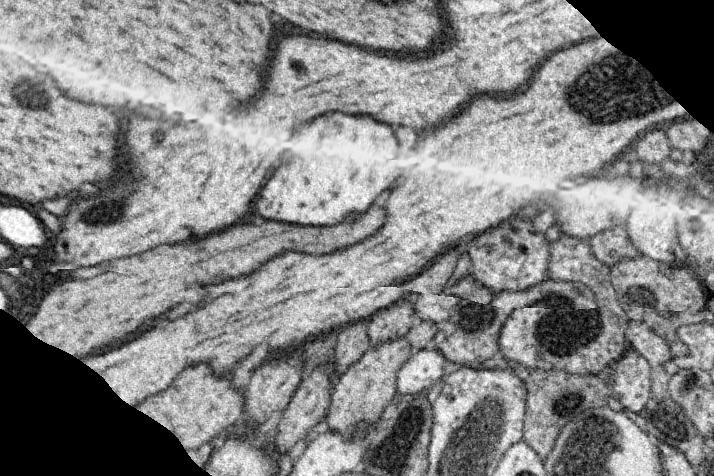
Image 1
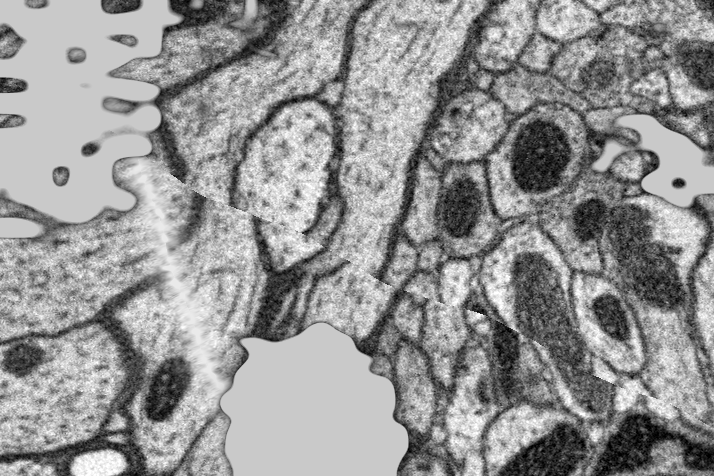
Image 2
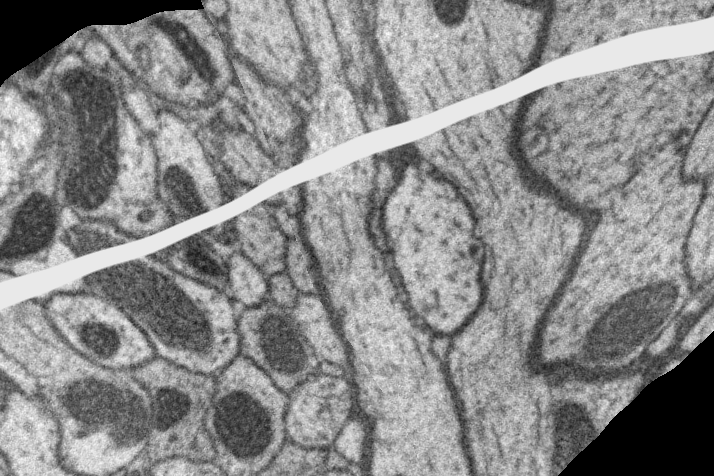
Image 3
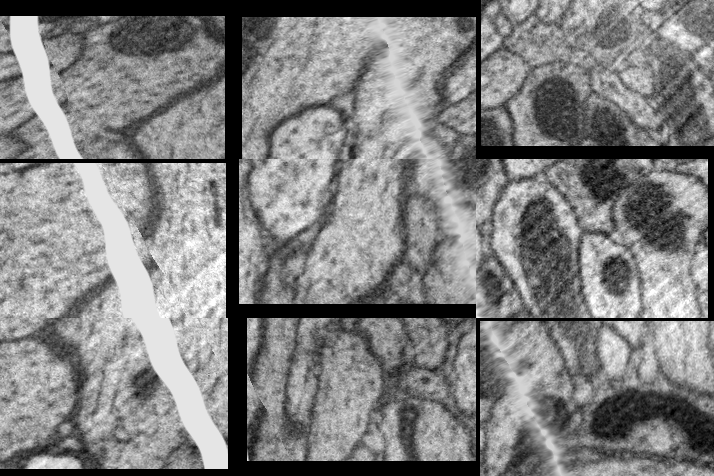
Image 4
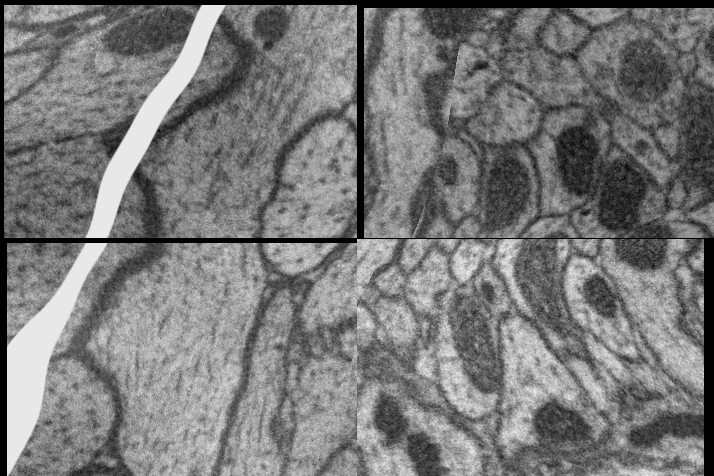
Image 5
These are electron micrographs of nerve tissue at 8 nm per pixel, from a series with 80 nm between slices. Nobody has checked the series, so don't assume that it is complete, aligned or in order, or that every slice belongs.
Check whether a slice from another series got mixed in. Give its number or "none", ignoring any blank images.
none

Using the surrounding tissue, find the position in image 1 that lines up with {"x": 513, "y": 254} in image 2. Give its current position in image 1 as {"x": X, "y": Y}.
{"x": 489, "y": 377}

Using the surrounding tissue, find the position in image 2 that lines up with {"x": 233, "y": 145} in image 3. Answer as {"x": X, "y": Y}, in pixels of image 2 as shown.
{"x": 417, "y": 386}

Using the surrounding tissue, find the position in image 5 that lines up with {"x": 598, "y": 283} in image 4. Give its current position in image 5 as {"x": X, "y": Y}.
{"x": 591, "y": 311}

